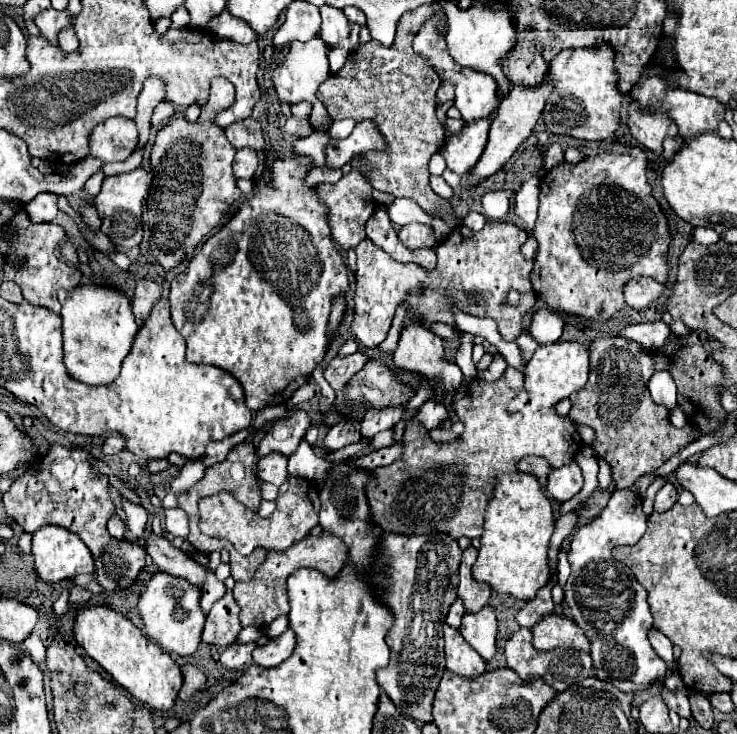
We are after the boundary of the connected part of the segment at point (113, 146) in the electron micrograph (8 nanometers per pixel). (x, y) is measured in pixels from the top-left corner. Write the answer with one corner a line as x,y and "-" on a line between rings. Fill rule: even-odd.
121,116
105,120
91,132
89,148
91,156
101,156
103,162
123,162
137,148
135,122

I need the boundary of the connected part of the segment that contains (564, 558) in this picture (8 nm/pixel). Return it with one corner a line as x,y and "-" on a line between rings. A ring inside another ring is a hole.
560,552
558,554
557,571
558,571
558,584
564,587
571,573
571,567
568,562
568,556
567,553
565,552

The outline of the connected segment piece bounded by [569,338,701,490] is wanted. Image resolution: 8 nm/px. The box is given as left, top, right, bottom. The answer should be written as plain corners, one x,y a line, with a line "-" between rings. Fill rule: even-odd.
597,338
589,346
589,362
591,362
591,370
589,370
587,384
583,386
583,390
569,396
573,404
569,418
579,424
587,424
595,430
595,442
591,444
591,448
597,452
597,456
601,456
611,466
617,488
621,490
631,488
637,478
655,472
663,462
667,462
671,456
675,456
679,450
683,450
687,444
695,442
701,436
701,432
697,432
695,428
679,430
671,426
667,418
669,416
667,408
651,400
647,382
655,372
655,364
651,356
639,348
637,342
627,338

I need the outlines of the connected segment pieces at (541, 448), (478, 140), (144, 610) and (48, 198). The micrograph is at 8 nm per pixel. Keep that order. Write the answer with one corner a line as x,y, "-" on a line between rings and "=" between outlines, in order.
510,366
497,382
473,380
467,394
453,402
453,410
465,426
461,438
453,442
433,442
423,424
417,420
407,422
403,454
393,464
375,468
371,480
365,484
369,520
381,526
383,532
445,532
455,540
461,536
477,538
483,532
485,504
493,494
491,472
517,472
517,462
531,454
545,458
553,468
569,464
583,446
575,424
569,418
557,416
555,408
545,408
539,414
509,414
507,402
520,390
523,390
523,374
=
483,118
475,124
463,126
459,134
451,136
445,142
445,146
441,148
441,154
449,170
453,170
459,176
469,174
469,170
477,164
477,160
481,158
485,150
487,136
489,136
489,124
491,124
491,118
=
165,572
155,574
139,598
139,614
143,618
149,638
155,640
167,652
191,656
201,644
201,632
205,624
205,612
199,604
199,598
201,590
185,582
185,578
173,578
=
43,192
33,202
25,204
25,212
29,214
31,222
51,222
55,218
55,206
57,206
57,196

